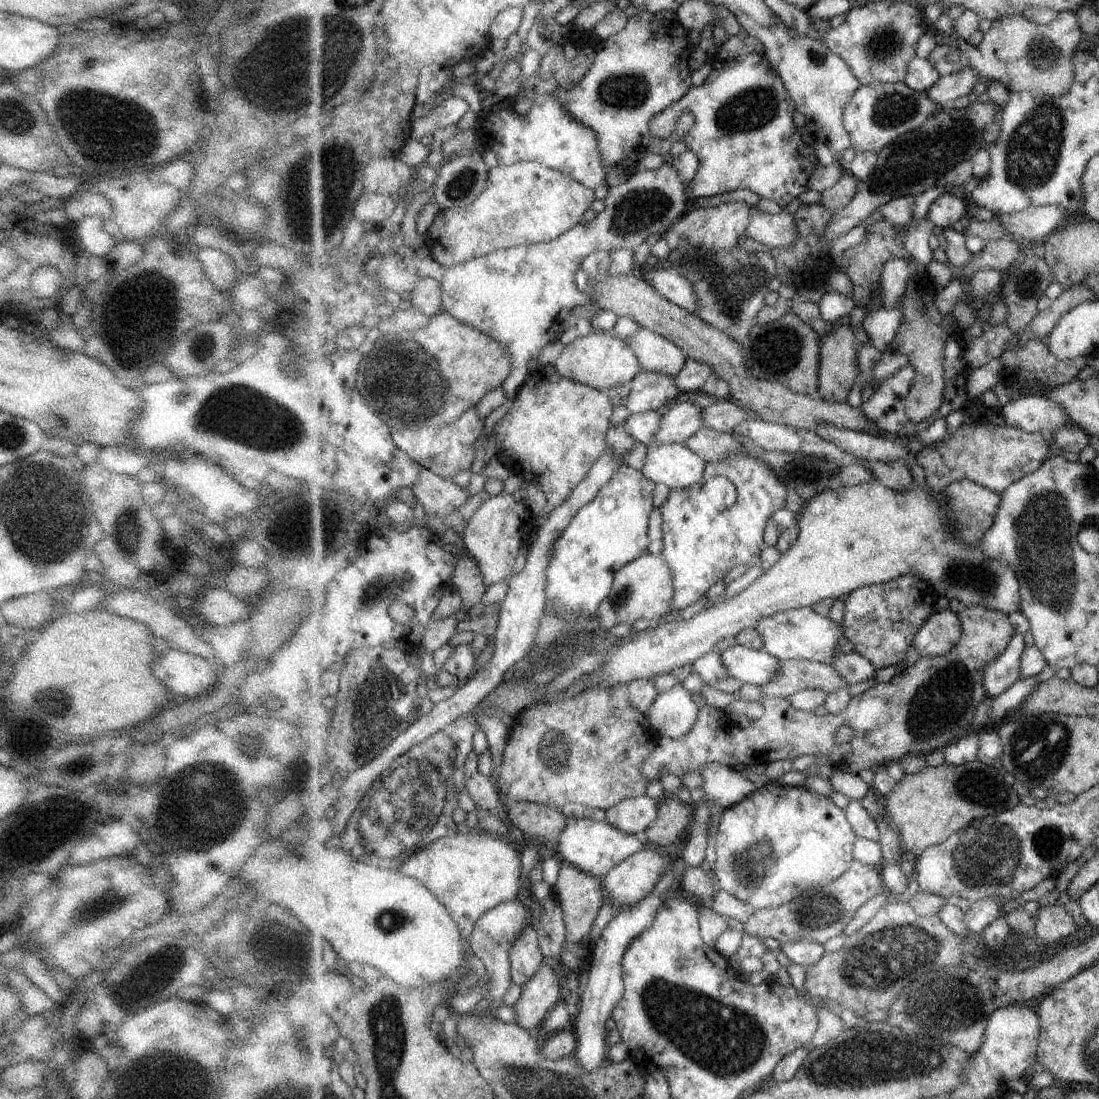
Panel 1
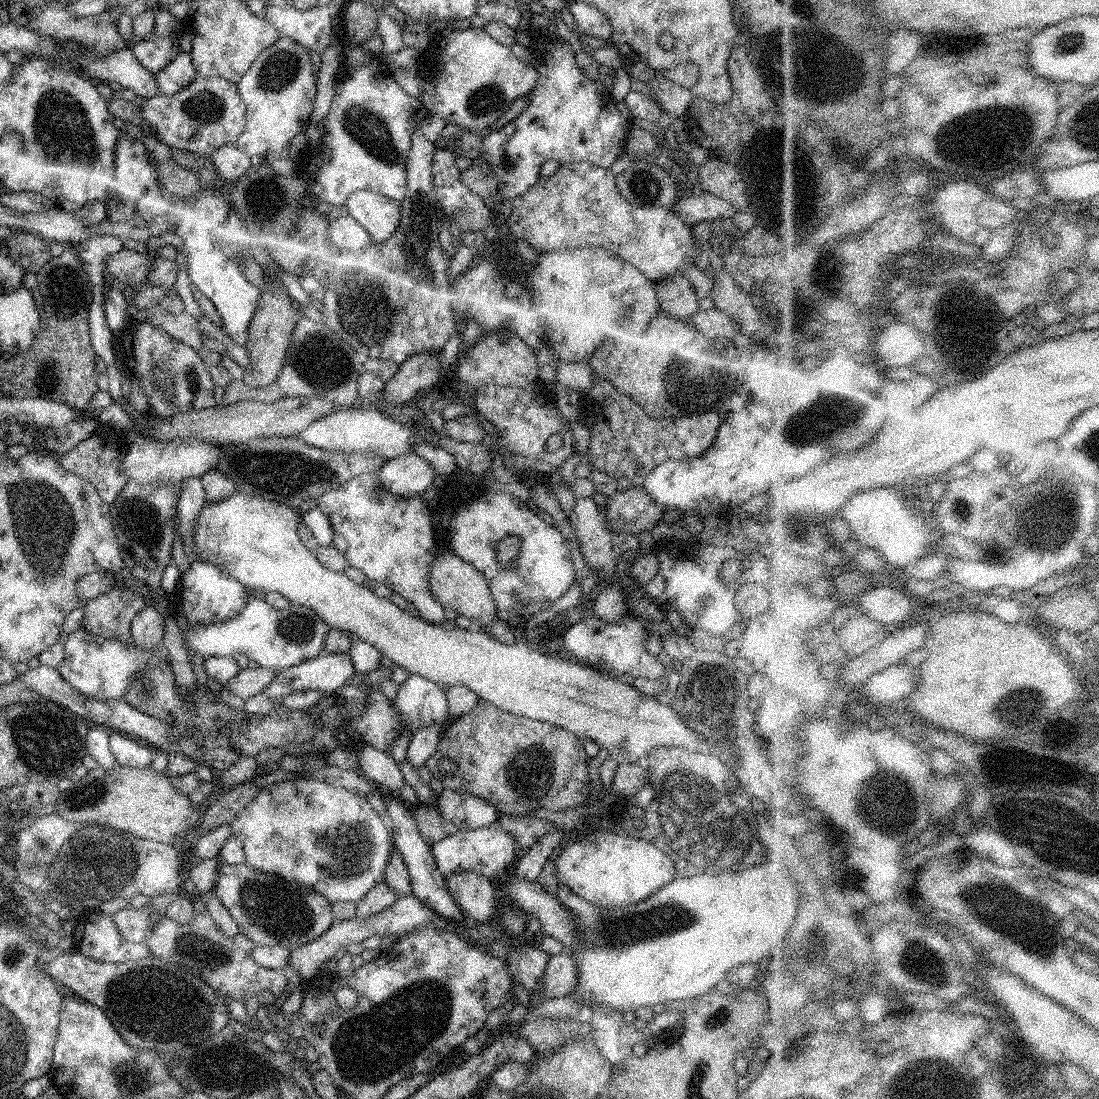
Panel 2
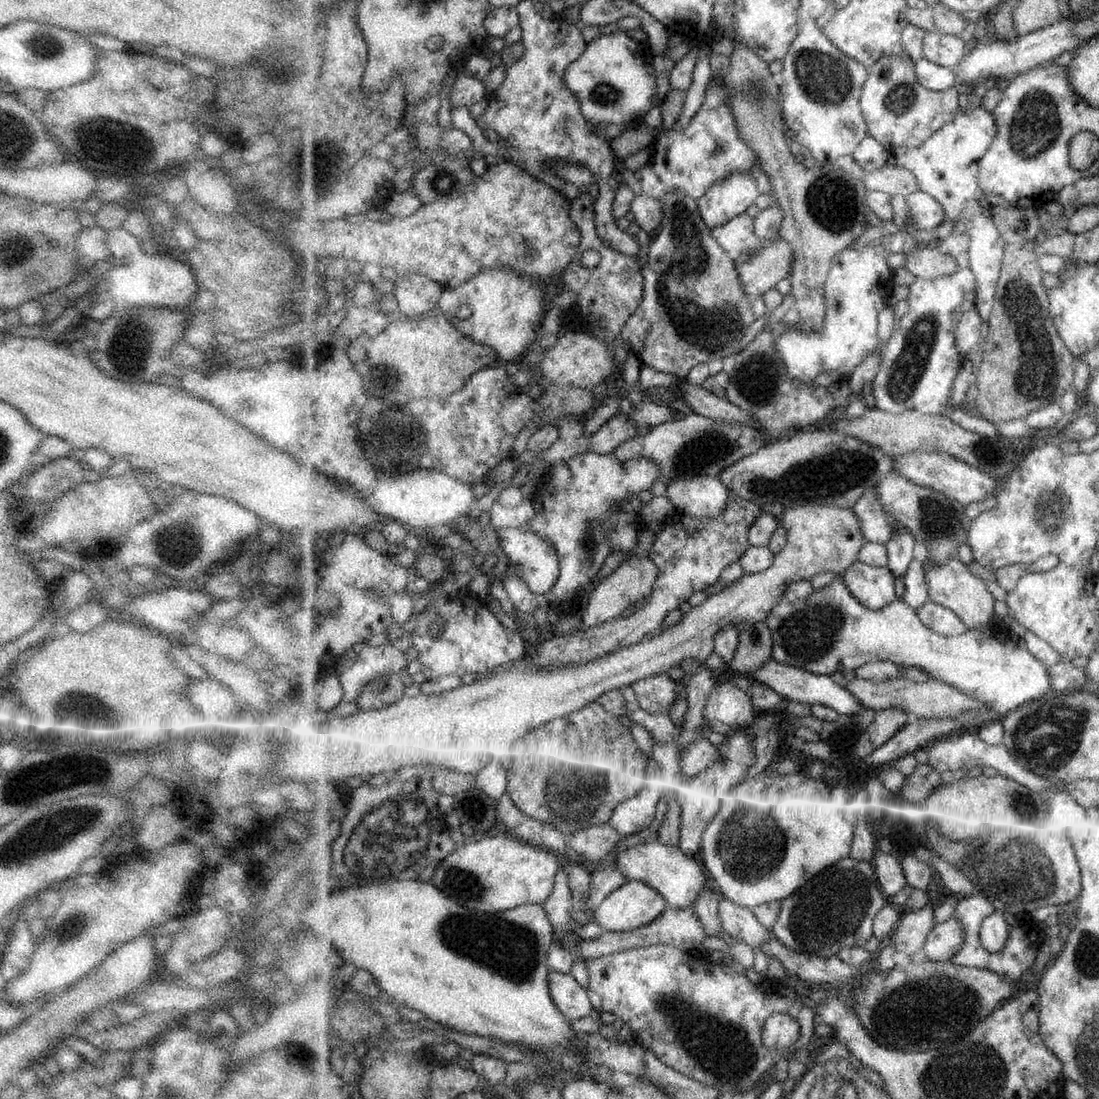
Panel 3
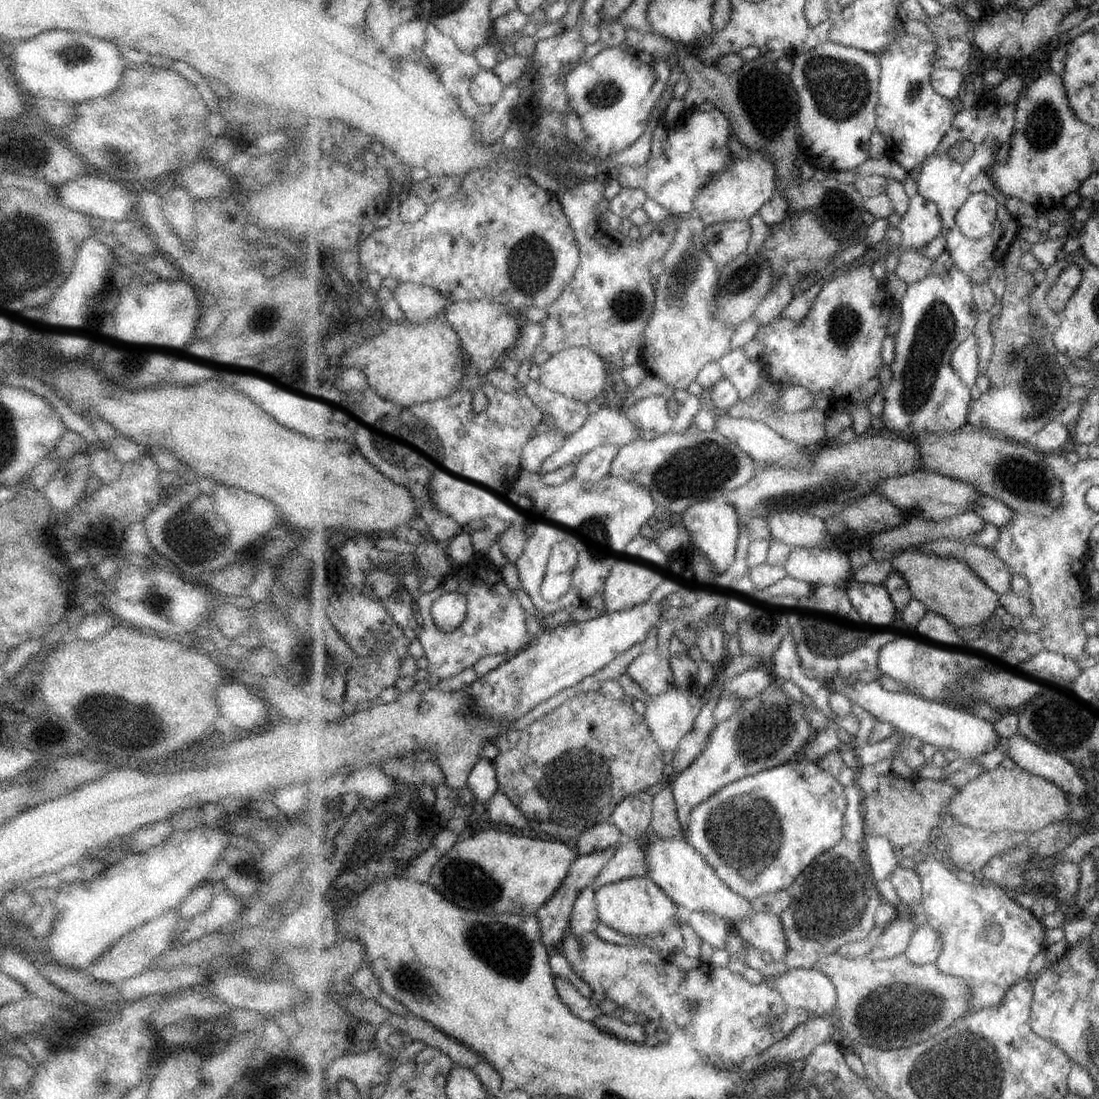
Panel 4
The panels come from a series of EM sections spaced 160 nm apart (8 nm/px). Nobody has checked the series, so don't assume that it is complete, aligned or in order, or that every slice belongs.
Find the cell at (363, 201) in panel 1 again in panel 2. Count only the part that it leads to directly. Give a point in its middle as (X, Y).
(690, 210)

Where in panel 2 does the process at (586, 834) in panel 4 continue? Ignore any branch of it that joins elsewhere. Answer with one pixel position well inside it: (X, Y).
(526, 830)

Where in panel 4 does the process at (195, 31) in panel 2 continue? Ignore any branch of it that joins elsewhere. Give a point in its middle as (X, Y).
(871, 23)

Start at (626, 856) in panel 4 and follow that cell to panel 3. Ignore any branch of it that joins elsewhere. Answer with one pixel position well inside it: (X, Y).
(604, 883)

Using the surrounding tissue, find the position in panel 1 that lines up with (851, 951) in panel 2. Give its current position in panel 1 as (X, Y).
(242, 953)

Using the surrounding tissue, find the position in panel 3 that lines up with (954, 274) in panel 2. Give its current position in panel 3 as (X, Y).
(142, 271)

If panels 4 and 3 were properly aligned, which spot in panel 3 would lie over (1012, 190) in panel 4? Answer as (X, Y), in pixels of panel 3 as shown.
(1006, 186)

